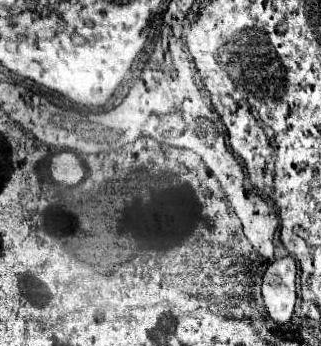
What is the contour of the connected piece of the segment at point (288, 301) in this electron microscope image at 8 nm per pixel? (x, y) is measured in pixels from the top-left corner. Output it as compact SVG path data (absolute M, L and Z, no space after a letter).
M290 256L268 264L262 280L264 306L276 324L288 324L296 304L296 264Z

